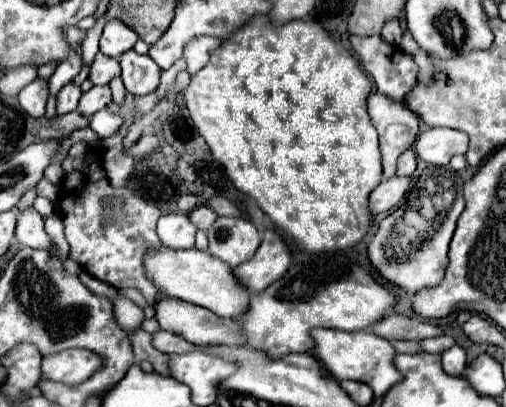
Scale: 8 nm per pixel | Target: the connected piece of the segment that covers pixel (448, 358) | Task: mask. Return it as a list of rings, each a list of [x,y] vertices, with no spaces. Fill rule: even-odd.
[[[452,346],[442,352],[442,366],[444,372],[450,376],[462,376],[466,368],[466,352],[460,346]]]

